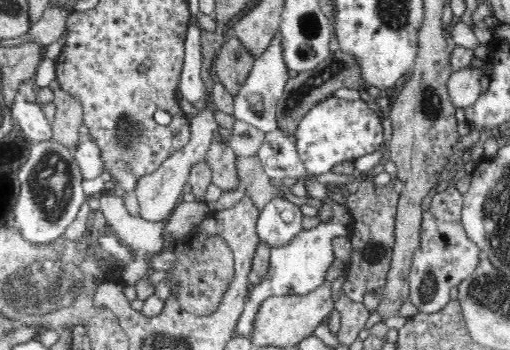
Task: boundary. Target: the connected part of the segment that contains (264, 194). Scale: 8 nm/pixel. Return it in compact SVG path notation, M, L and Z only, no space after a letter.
M258 154L236 156L235 161L238 180L259 211L276 196L287 199L277 186L271 184L271 178L265 173Z

